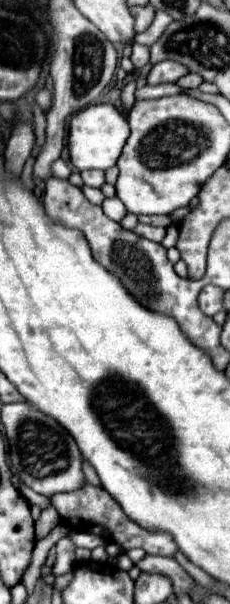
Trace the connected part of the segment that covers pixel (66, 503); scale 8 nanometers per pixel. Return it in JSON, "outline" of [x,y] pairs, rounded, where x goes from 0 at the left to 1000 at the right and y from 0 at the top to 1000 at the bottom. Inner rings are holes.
{"outline":[[[370,801],[335,815],[239,818],[222,825],[222,838],[326,877],[361,877],[361,881],[465,887],[465,897],[509,897],[509,901],[535,904],[535,911],[622,907],[639,917],[691,917],[691,921],[752,921],[770,914],[770,901],[752,897],[752,891],[735,884],[709,884],[709,881],[683,881],[683,884],[639,881],[604,868],[587,868],[578,861],[561,861],[543,854],[543,848],[526,844],[526,838],[474,821],[474,815],[457,815],[457,808],[413,808],[413,805]]]}

